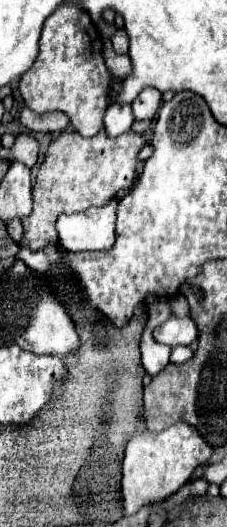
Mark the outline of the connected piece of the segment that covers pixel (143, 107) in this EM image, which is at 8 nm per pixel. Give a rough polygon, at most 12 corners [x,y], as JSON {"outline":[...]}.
{"outline":[[144,88],[132,102],[136,120],[154,120],[162,94]]}

